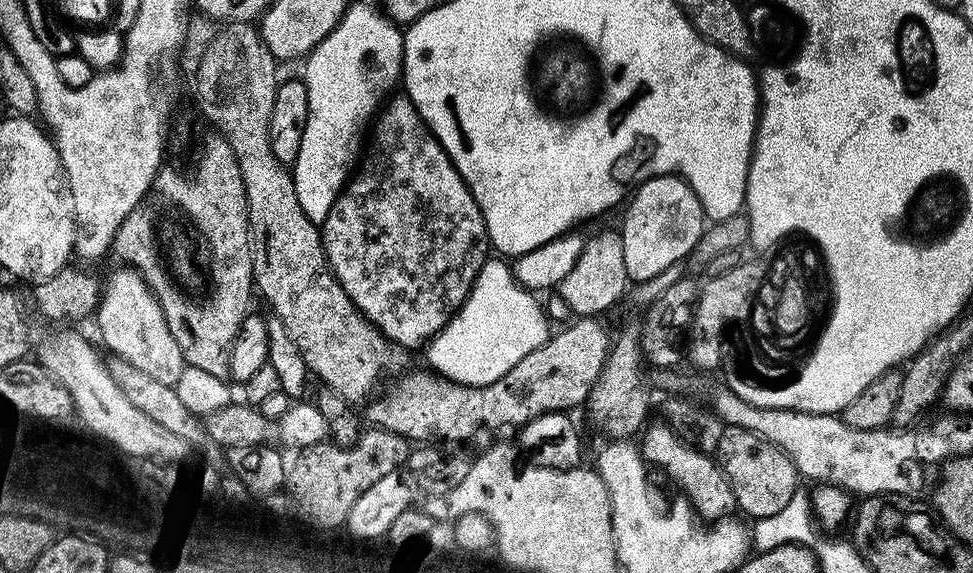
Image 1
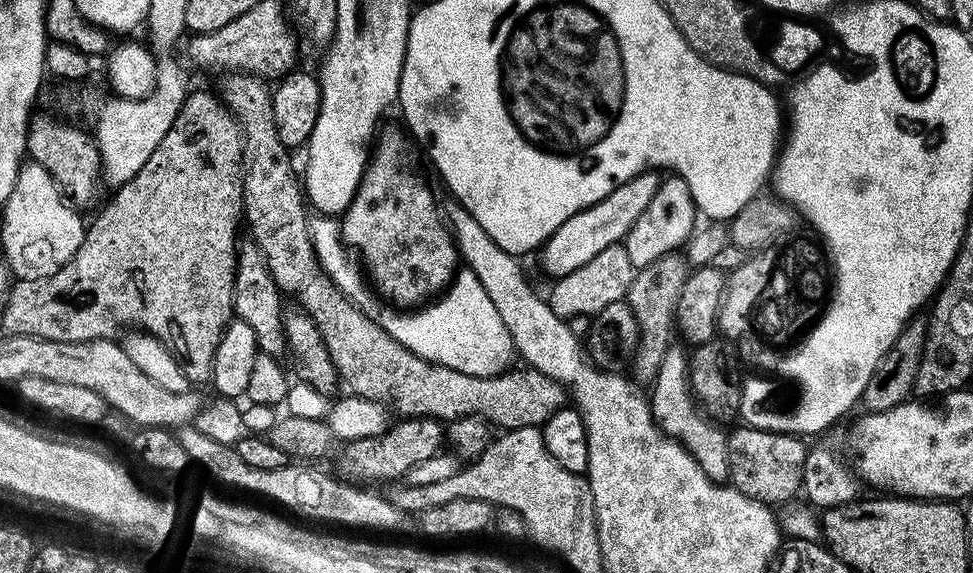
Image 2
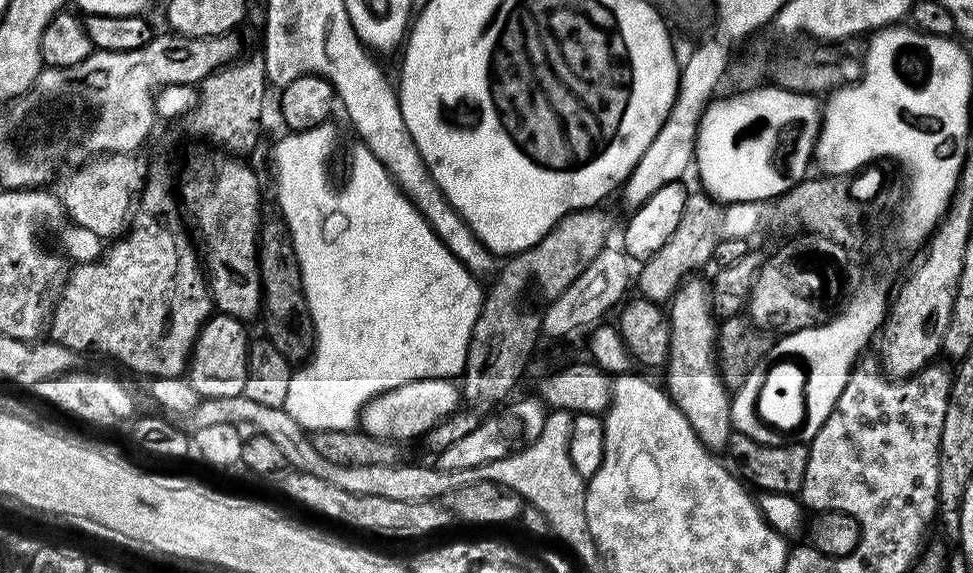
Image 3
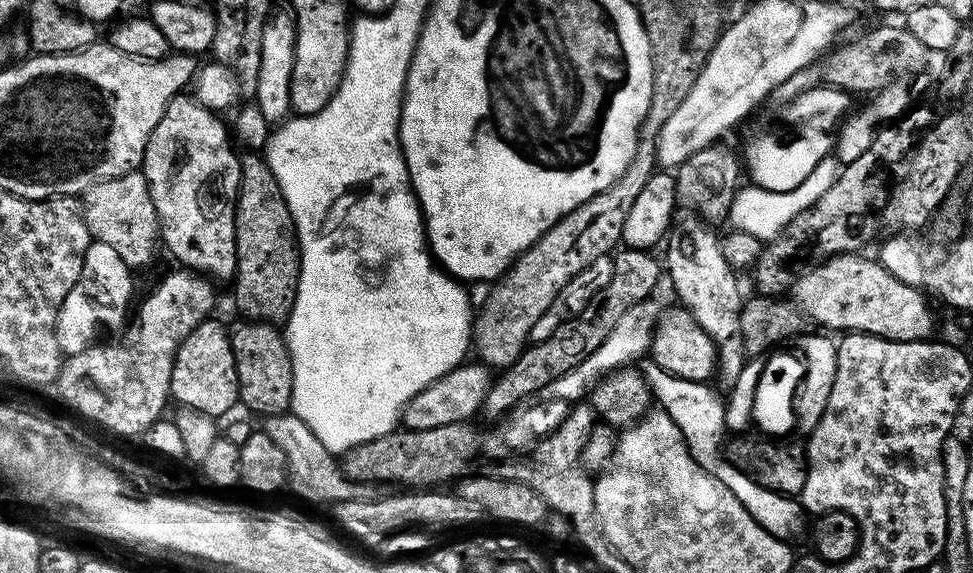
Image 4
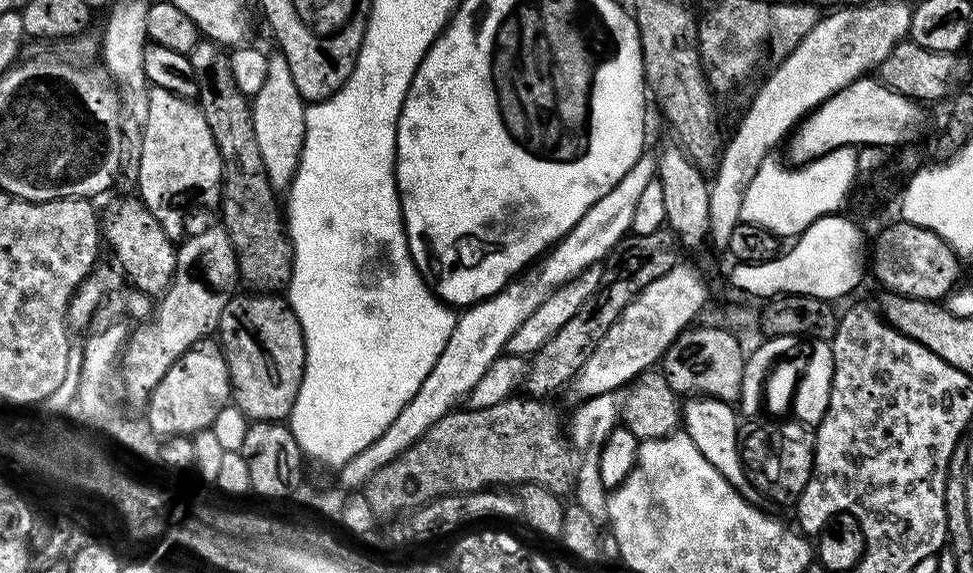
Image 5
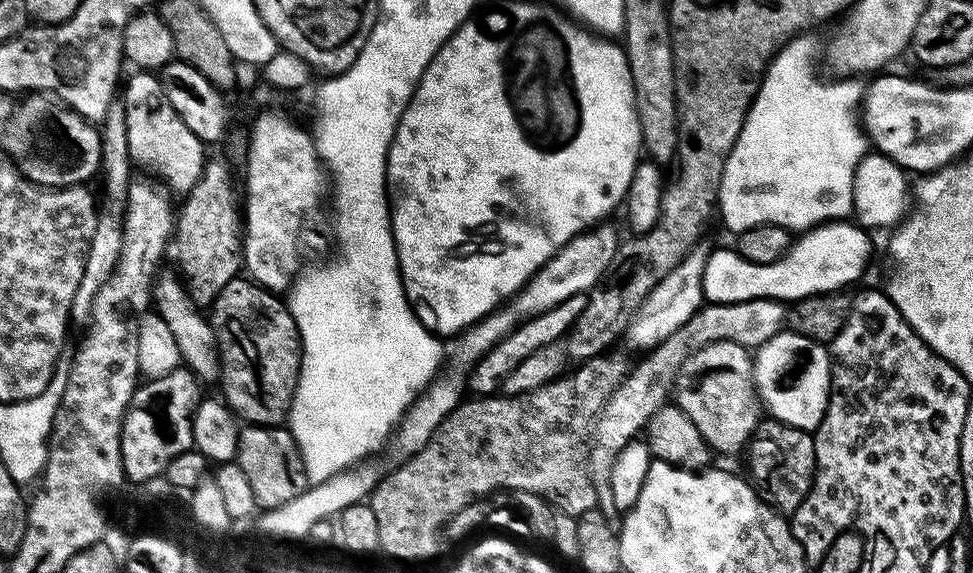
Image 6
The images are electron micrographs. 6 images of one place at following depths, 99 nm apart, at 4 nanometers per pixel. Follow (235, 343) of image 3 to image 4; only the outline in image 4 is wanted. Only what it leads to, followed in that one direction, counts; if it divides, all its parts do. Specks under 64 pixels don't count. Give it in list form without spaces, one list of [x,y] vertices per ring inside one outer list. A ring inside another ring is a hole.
[[[216,318],[202,321],[178,346],[172,377],[170,378],[171,399],[177,405],[193,408],[202,414],[223,418],[240,399],[238,370],[234,366],[234,350],[229,329],[223,328]]]

